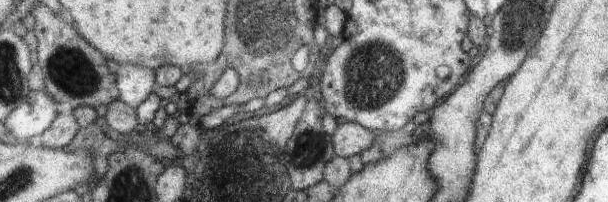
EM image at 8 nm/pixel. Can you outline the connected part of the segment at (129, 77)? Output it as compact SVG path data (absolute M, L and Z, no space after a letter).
M122 62L116 69L116 80L119 83L120 100L137 109L152 91L154 70Z

